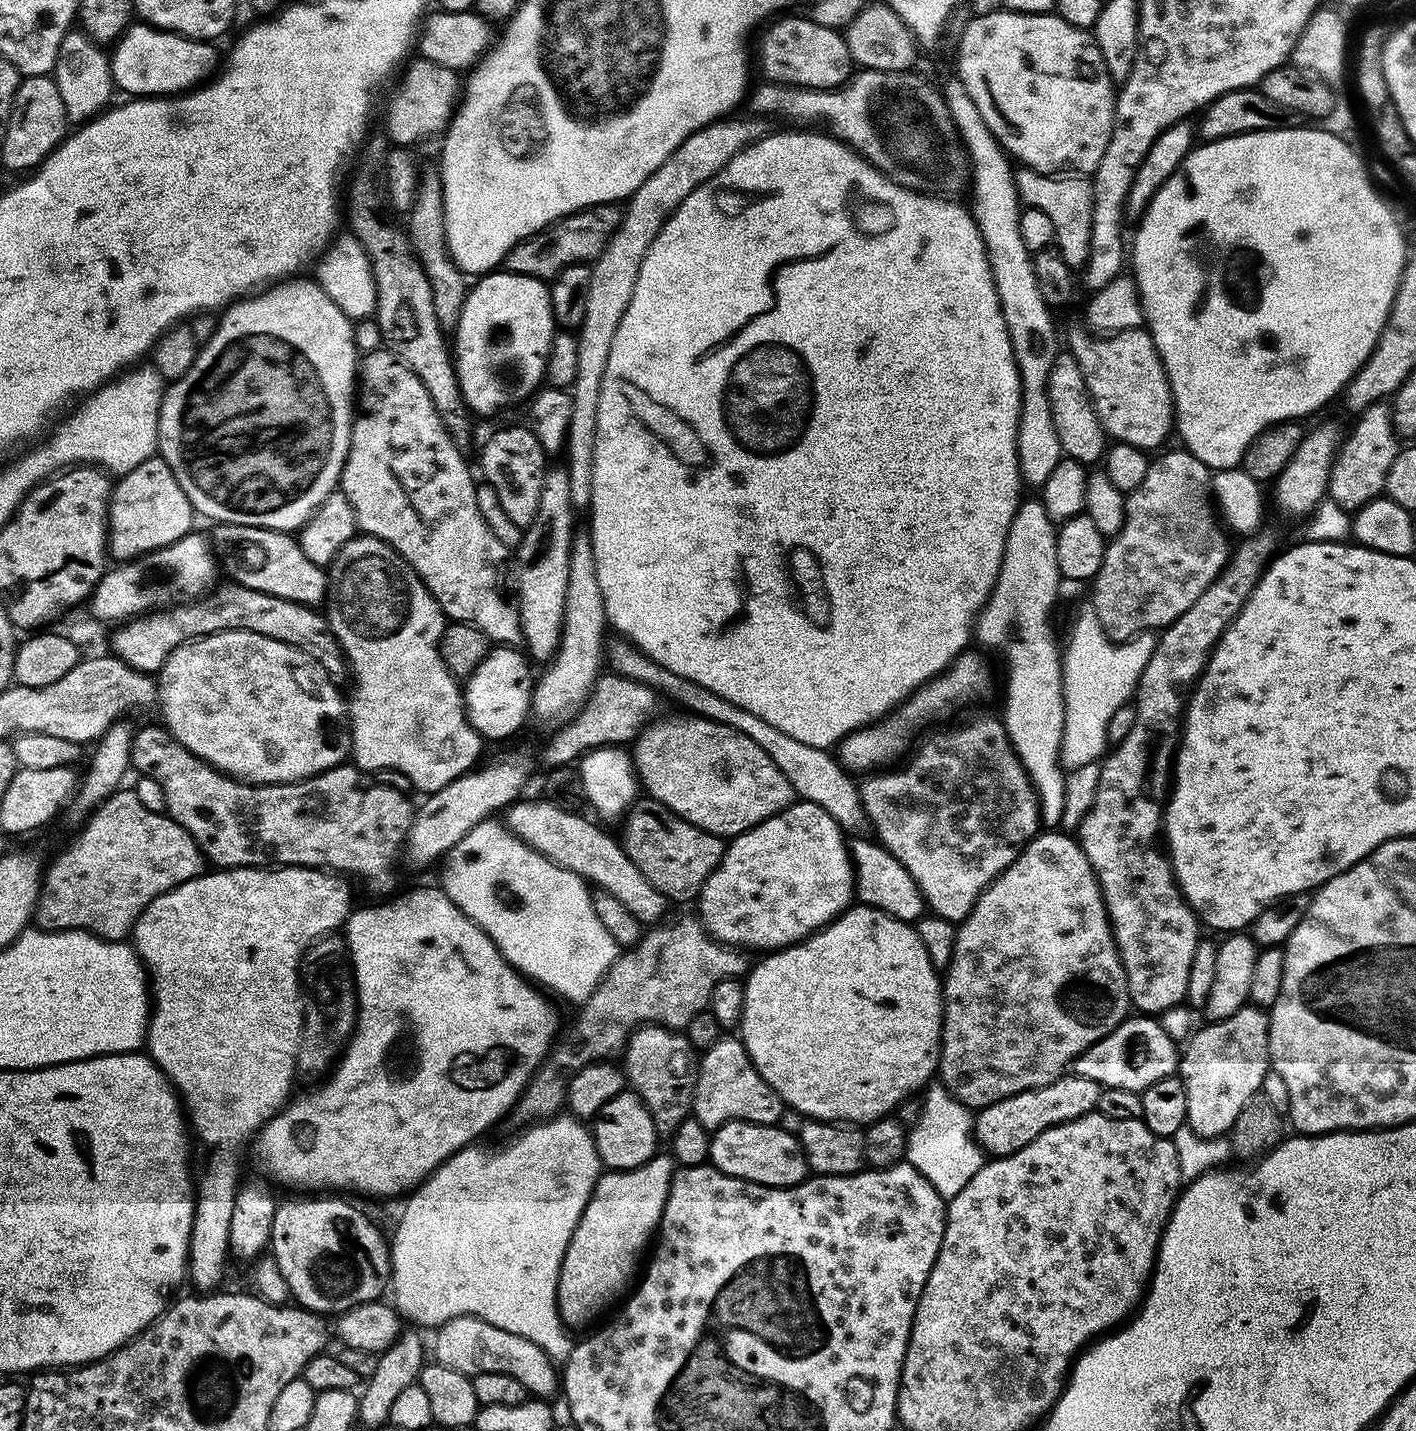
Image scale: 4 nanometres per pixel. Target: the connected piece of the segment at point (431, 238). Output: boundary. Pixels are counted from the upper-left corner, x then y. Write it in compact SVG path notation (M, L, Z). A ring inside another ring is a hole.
M421 171L420 189L416 192L416 202L412 211L406 216L406 231L412 250L420 260L422 270L430 282L430 290L434 294L434 314L438 314L438 322L445 330L455 329L460 320L462 306L468 299L469 281L466 274L452 260L448 253L446 238L446 214L444 213L444 182L439 171Z

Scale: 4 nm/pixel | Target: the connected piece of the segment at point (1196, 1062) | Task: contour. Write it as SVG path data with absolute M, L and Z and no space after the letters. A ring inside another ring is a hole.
M1245 1006L1230 1014L1230 1018L1205 1023L1205 1028L1197 1027L1188 1037L1178 1056L1178 1075L1186 1086L1186 1126L1194 1130L1194 1134L1202 1138L1228 1136L1234 1122L1238 1122L1238 1114L1242 1114L1244 1107L1259 1093L1262 1078L1266 1078L1270 1070L1268 1018L1265 1009Z

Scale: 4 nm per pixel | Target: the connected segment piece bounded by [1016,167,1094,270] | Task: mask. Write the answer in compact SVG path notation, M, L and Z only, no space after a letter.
M1021 167L1016 172L1016 192L1027 207L1042 210L1054 222L1054 244L1073 270L1083 269L1090 254L1090 226L1094 218L1092 182L1084 174L1049 174Z

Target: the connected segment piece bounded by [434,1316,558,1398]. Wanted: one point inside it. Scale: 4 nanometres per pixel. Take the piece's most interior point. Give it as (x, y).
(468, 1344)

